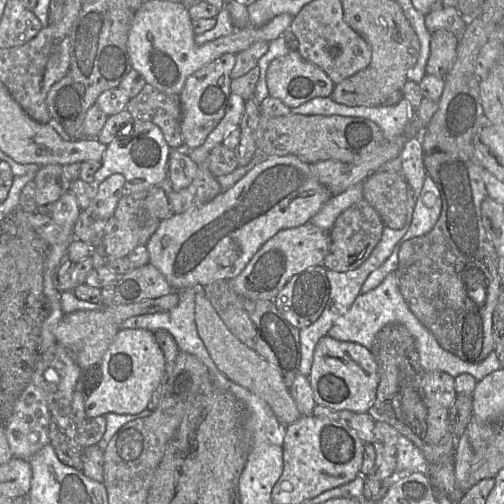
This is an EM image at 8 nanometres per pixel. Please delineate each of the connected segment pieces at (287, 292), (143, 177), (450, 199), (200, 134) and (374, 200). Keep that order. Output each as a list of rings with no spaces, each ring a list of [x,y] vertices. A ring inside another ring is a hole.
[[[315,265],[294,275],[274,301],[281,314],[298,329],[315,322],[330,294],[330,283],[323,265]]]
[[[134,119],[131,131],[128,132],[129,127],[122,128],[107,145],[101,167],[94,175],[94,182],[100,183],[112,174],[122,174],[125,178],[125,192],[162,186],[168,177],[168,160],[172,148],[167,144],[161,129],[150,121]]]
[[[427,127],[421,134],[422,160],[427,174],[437,185],[442,209],[434,227],[425,235],[405,241],[398,255],[396,270],[404,300],[418,320],[434,335],[439,345],[468,363],[482,362],[494,351],[493,313],[502,290],[497,271],[498,253],[488,238],[482,221],[481,206],[488,196],[484,171],[474,145],[455,151],[433,149],[425,152]]]
[[[226,53],[196,70],[185,81],[179,94],[181,103],[181,135],[185,149],[201,146],[210,132],[223,118],[231,94],[230,73],[236,62],[236,54]]]
[[[377,170],[362,182],[364,199],[391,229],[401,229],[406,223],[407,190],[402,173]]]

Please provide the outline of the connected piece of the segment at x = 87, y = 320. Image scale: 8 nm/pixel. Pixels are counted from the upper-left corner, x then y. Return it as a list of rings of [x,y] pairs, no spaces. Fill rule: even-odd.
[[[177,291],[134,304],[113,304],[96,310],[80,310],[65,314],[54,328],[54,335],[59,344],[73,356],[78,366],[84,370],[99,364],[105,351],[121,329],[121,324],[130,317],[142,314],[165,312],[173,309],[179,302]]]

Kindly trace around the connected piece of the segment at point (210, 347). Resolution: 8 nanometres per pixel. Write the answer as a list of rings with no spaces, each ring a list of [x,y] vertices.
[[[200,288],[195,294],[195,323],[197,332],[217,368],[231,381],[246,388],[265,401],[276,419],[288,426],[301,417],[295,401],[279,371],[242,343],[225,325]]]

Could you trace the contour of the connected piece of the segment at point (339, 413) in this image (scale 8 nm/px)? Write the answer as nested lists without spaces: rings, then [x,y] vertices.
[[[315,405],[312,415],[326,417],[351,427],[364,443],[372,443],[374,439],[376,421],[368,412],[356,413],[349,410],[334,410],[321,405]]]

